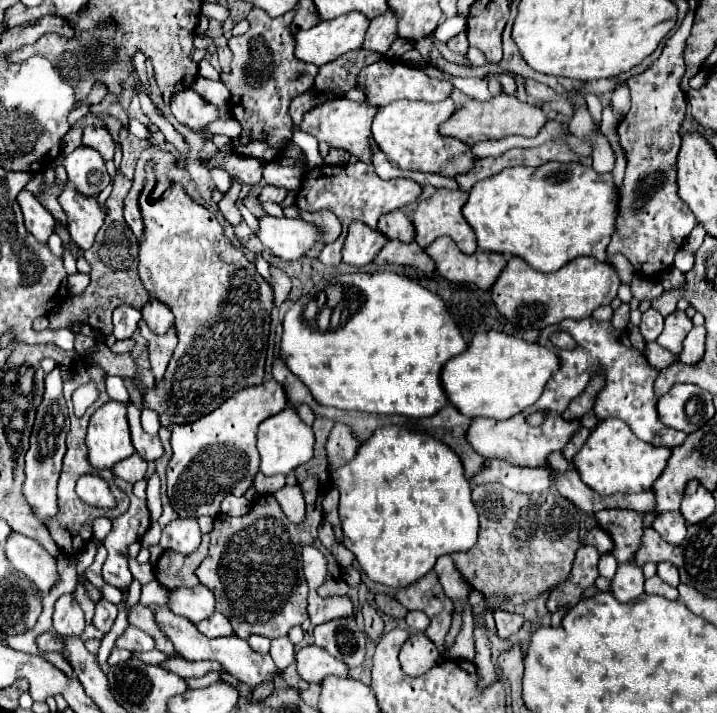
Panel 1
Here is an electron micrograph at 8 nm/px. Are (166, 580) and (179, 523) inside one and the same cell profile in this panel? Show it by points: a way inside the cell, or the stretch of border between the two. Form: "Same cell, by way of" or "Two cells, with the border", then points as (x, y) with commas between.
Two cells, with the border (163, 551), (173, 550), (182, 554), (191, 554), (200, 546), (201, 534)

